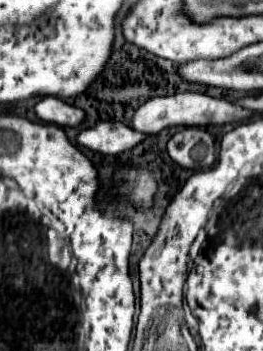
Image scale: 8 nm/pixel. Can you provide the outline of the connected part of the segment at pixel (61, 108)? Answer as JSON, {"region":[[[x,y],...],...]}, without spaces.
{"region":[[[43,98],[41,102],[37,102],[35,106],[35,114],[43,120],[43,122],[51,122],[57,126],[77,126],[83,120],[83,110],[67,104],[59,98]]]}

